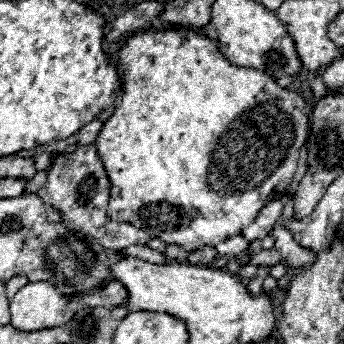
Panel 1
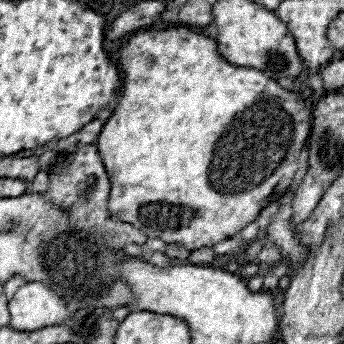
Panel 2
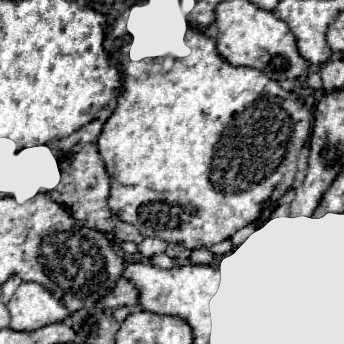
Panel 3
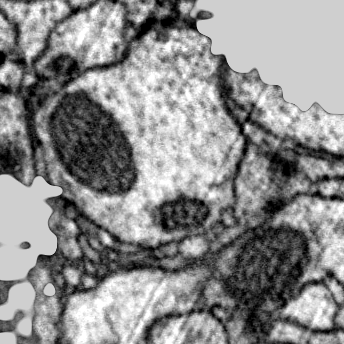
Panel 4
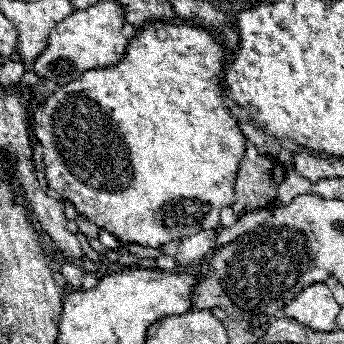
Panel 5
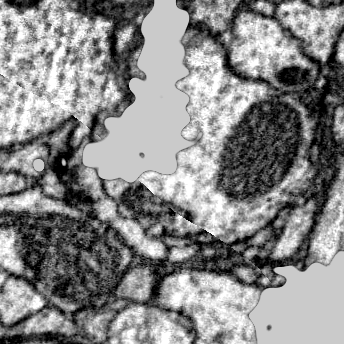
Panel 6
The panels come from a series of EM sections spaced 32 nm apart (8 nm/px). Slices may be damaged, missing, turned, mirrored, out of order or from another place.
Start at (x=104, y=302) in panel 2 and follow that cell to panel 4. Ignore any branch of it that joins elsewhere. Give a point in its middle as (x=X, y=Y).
(x=213, y=294)

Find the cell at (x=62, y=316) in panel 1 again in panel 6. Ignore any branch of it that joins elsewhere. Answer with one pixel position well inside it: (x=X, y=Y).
(x=18, y=300)

